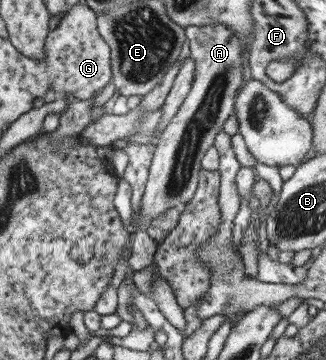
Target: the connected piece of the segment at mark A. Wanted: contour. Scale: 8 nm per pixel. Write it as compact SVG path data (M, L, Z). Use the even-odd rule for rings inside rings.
M223 24L215 26L184 27L189 40L190 57L195 59L195 79L189 94L175 116L157 138L145 194L141 198L141 218L133 234L128 265L135 271L147 268L154 262L158 243L147 233L153 218L173 207L187 203L198 187L201 160L213 147L215 136L223 131L225 120L233 114L235 96L243 85L243 46L239 38Z

